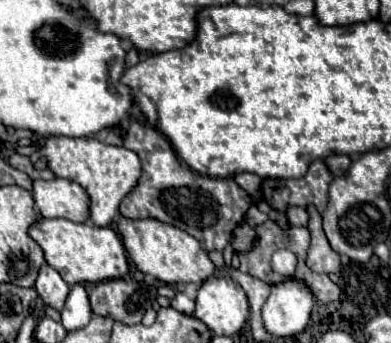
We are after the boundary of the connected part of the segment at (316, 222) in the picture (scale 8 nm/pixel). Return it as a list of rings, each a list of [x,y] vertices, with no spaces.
[[[313,204],[307,206],[307,212],[309,212],[309,232],[311,232],[307,266],[319,274],[331,274],[331,272],[337,274],[339,266],[341,266],[341,258],[327,242],[327,236],[321,228],[321,214],[317,212],[317,208]]]

